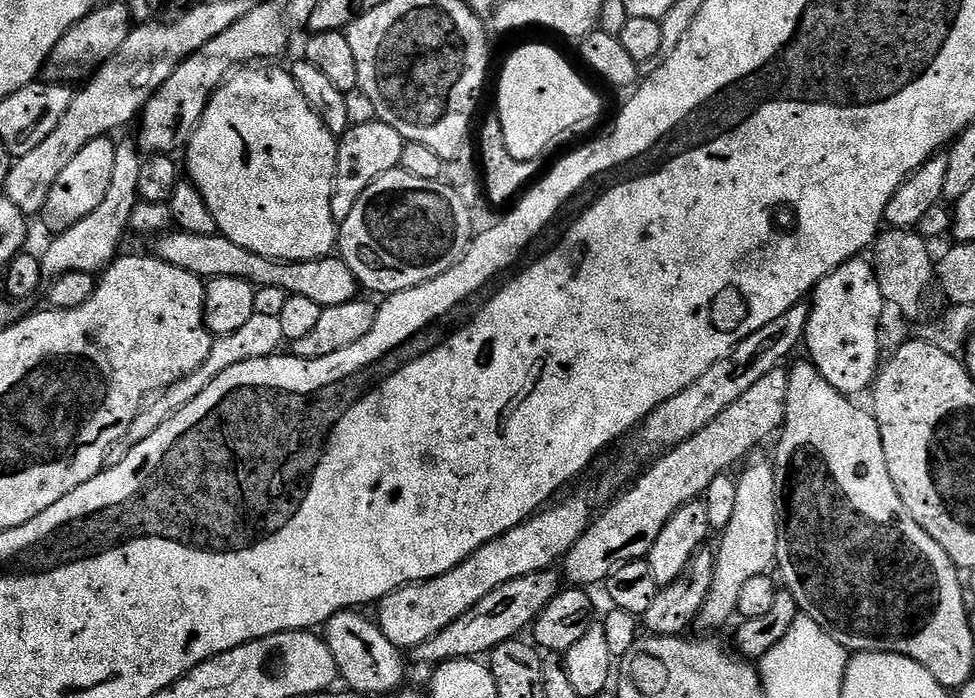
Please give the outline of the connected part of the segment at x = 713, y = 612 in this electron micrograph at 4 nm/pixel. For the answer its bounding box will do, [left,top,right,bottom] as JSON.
[695,460,778,634]

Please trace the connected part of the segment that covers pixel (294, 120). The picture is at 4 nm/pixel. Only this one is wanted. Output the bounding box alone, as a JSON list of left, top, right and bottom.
[186,66,338,264]

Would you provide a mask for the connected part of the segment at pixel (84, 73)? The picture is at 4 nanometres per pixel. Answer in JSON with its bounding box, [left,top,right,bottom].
[43,3,133,86]

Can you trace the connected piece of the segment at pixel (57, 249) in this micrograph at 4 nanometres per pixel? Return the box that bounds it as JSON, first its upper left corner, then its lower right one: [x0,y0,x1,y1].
[40,140,145,278]

